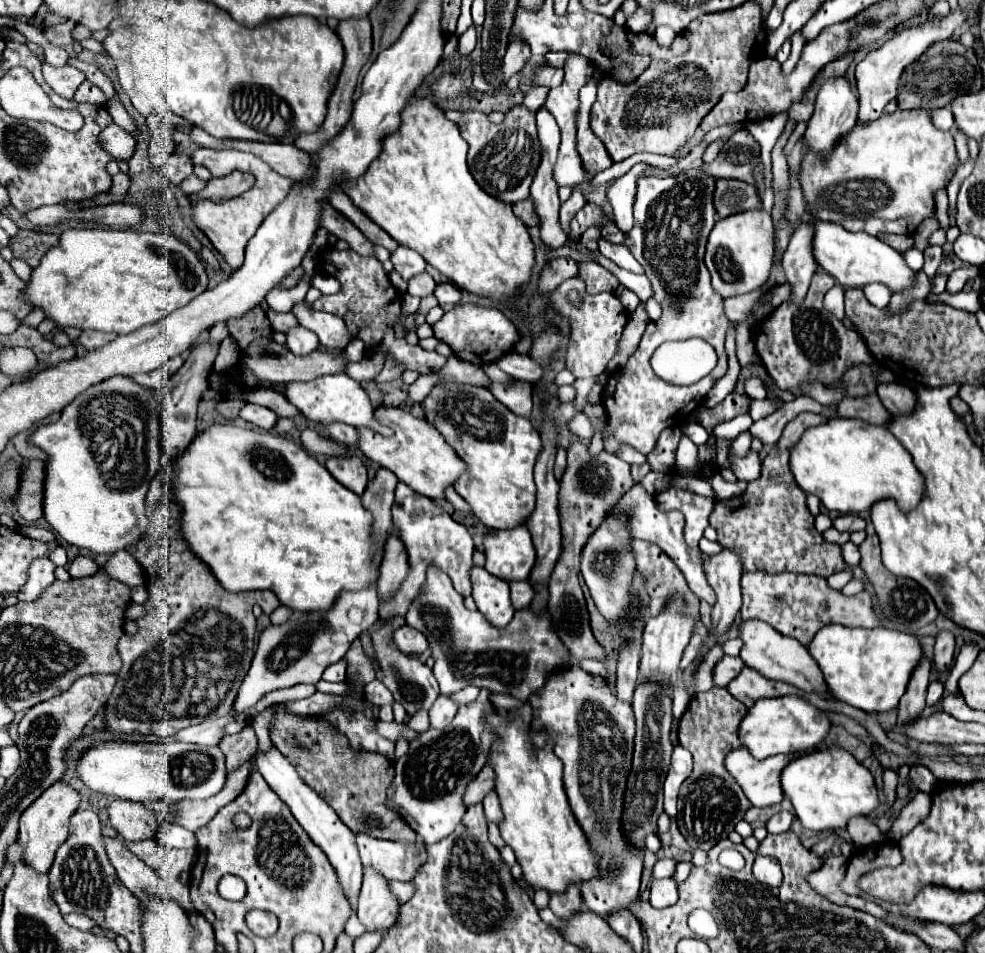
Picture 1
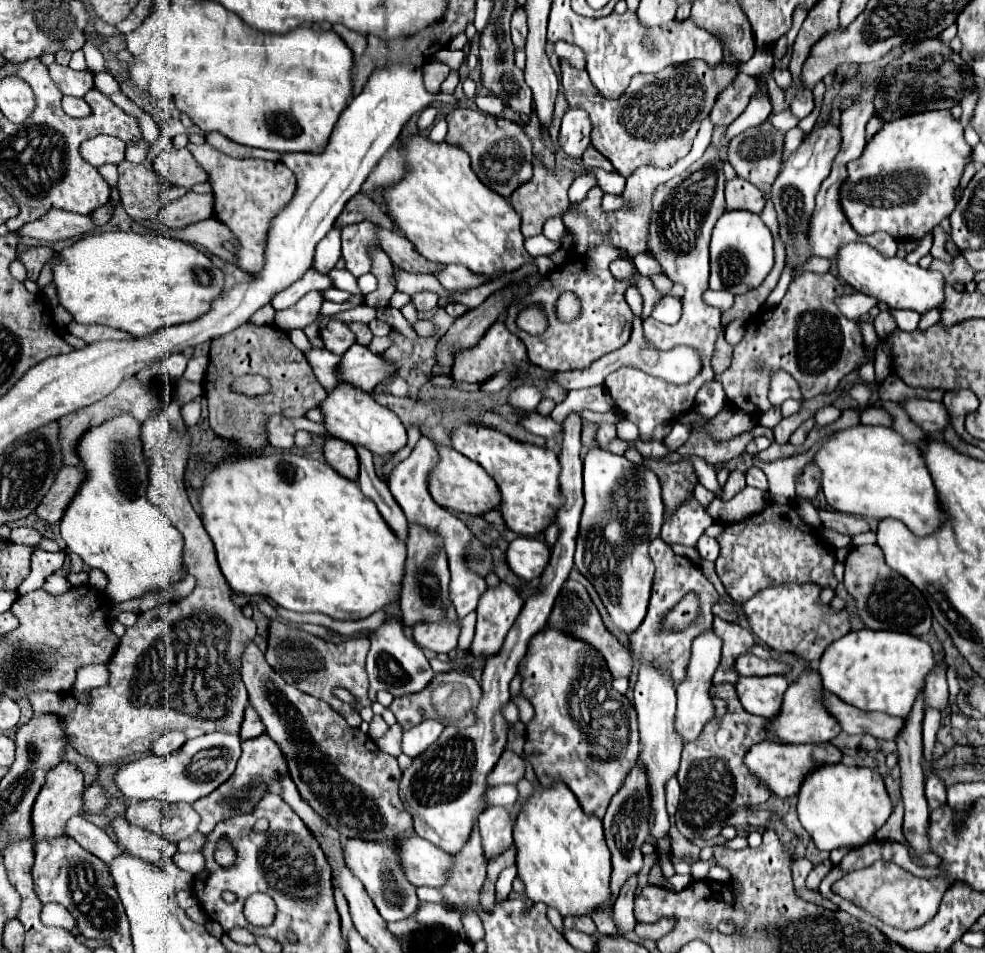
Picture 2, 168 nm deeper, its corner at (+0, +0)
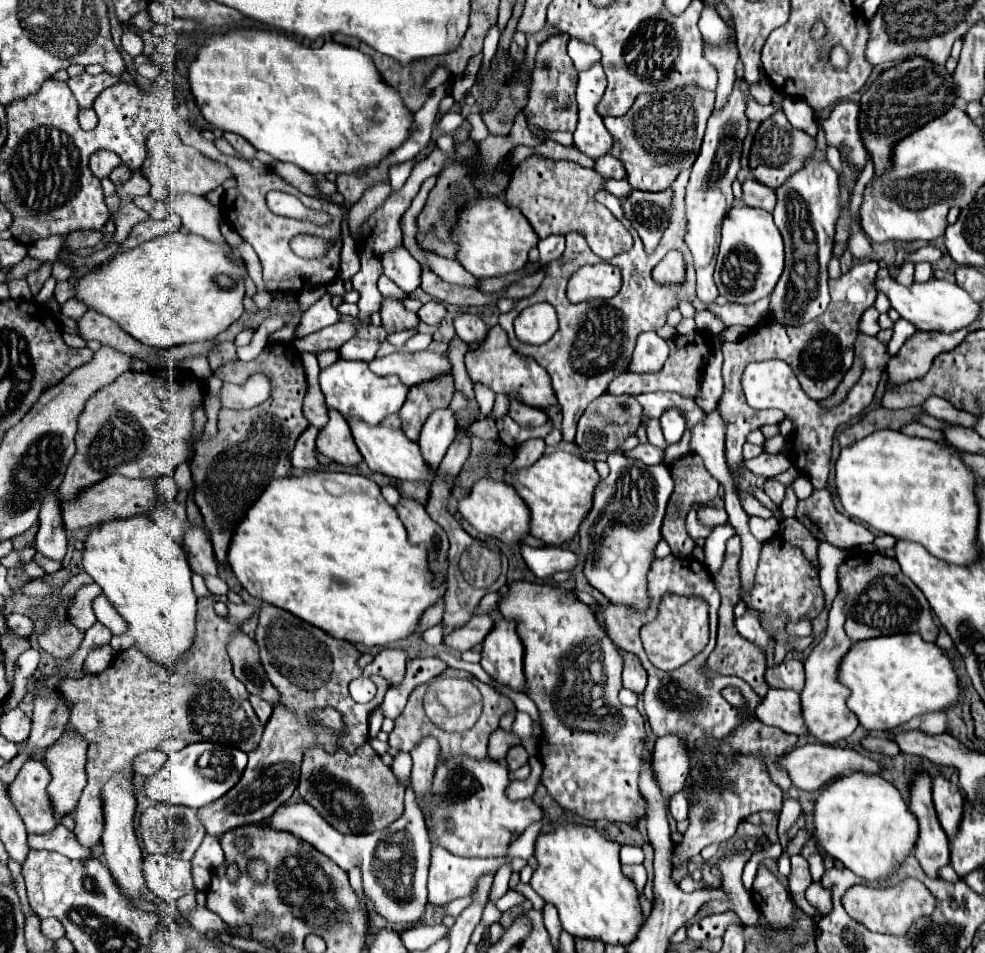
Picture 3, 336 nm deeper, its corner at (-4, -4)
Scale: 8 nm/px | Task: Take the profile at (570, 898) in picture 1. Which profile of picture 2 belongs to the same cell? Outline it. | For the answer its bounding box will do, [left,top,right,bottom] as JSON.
[565,915,597,935]

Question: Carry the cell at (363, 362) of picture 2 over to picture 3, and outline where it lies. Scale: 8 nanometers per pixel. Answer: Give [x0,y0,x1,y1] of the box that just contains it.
[369,351,451,387]

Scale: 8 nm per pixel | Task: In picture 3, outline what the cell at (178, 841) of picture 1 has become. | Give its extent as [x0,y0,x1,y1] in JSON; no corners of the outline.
[191,835,223,869]

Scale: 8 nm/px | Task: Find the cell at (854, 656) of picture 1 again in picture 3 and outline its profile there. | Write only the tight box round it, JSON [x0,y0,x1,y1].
[837,633,959,731]

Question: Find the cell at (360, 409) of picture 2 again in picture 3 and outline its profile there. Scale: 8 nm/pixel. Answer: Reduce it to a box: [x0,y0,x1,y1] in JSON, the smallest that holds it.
[347,419,431,481]

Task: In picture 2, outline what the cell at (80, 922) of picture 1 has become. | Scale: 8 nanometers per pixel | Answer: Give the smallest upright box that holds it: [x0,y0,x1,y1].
[41,903,75,929]

